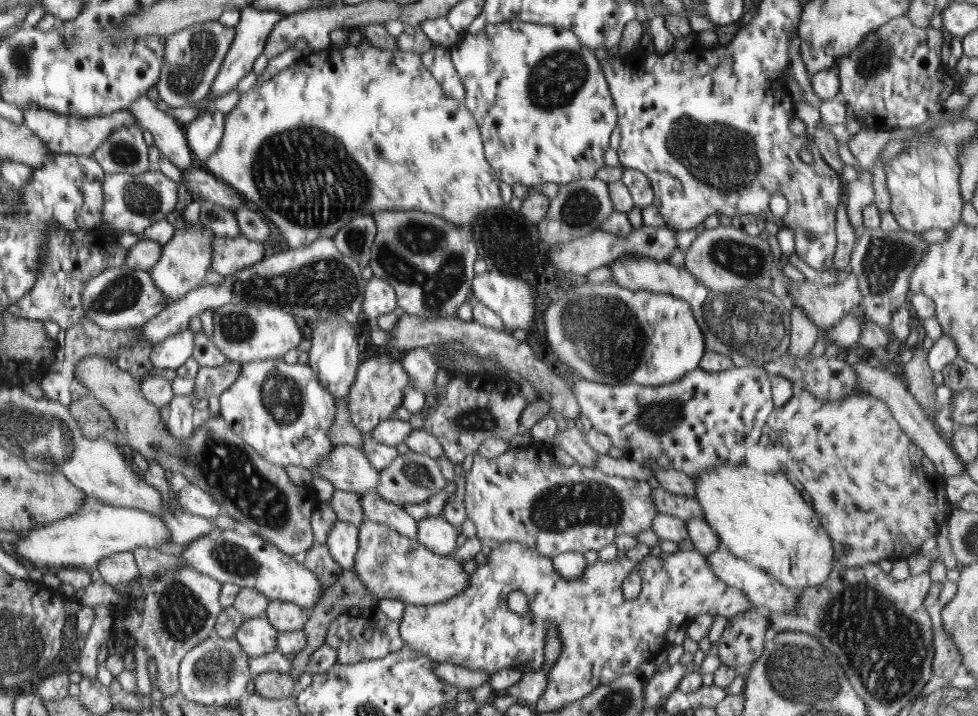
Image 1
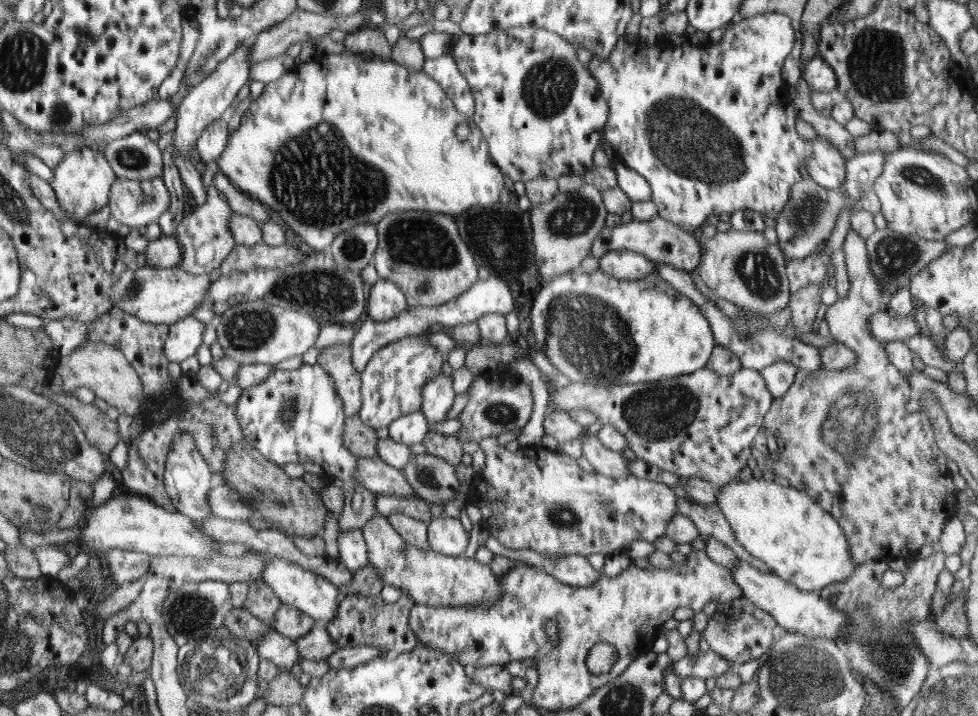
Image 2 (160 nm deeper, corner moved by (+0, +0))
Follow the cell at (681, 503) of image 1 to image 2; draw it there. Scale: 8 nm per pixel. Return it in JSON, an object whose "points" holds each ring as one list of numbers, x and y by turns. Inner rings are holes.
{"points":[[680,497,677,498,678,512,683,515,688,515,690,520,695,522,698,527,699,533,704,538,711,536,720,542,723,542,727,547,731,547,734,554,740,561,744,561,760,572,770,573,770,567,764,562,760,562,758,558,750,556,746,549,738,542,734,534,731,524,720,510,718,504,703,504,703,503,690,503,687,499]]}

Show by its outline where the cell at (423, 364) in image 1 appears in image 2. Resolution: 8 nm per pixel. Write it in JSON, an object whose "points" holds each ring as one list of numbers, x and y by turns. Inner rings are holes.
{"points":[[439,372,423,388,420,412,428,423,442,423,450,412,454,400,453,377]]}

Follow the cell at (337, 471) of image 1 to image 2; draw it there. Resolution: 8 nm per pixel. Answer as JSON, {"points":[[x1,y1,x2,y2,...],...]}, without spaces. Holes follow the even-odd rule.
{"points":[[376,457,357,459,356,483,366,487,371,495,416,497,415,490,401,469]]}

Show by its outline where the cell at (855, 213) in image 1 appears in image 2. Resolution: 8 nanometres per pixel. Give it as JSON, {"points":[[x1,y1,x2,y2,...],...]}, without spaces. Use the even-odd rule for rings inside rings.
{"points":[[850,228,843,242,843,251,850,288,846,298,828,306,824,319,834,339,854,351,858,361,852,368,842,371,832,371,829,367,822,367,814,372,797,369,792,386,784,396,771,401,770,411,763,422,764,428,776,432,782,442,788,442,790,448,782,448,782,456,766,458,764,462,758,462,757,466,764,464,766,470,774,470,776,478,786,478,791,486,804,490,828,511,841,524,849,542,852,562,858,566,872,561,872,558,884,558,890,554,896,559,914,556,924,544,936,546,943,526,954,516,958,506,958,490,953,483,952,473,946,467,947,454,941,451,936,442,928,414,912,414,906,410,910,384,903,373,888,360,884,341,876,340,868,327,868,319,886,307,883,304,882,286,870,270,865,240],[857,444,864,446,860,448,862,454,858,454,850,462,846,462,846,458,836,452,850,452,852,445]]}

